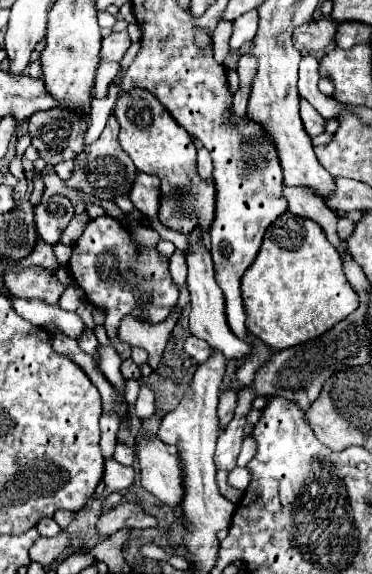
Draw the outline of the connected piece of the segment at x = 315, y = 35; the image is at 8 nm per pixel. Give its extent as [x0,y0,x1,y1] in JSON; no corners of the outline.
[292,18,336,50]

